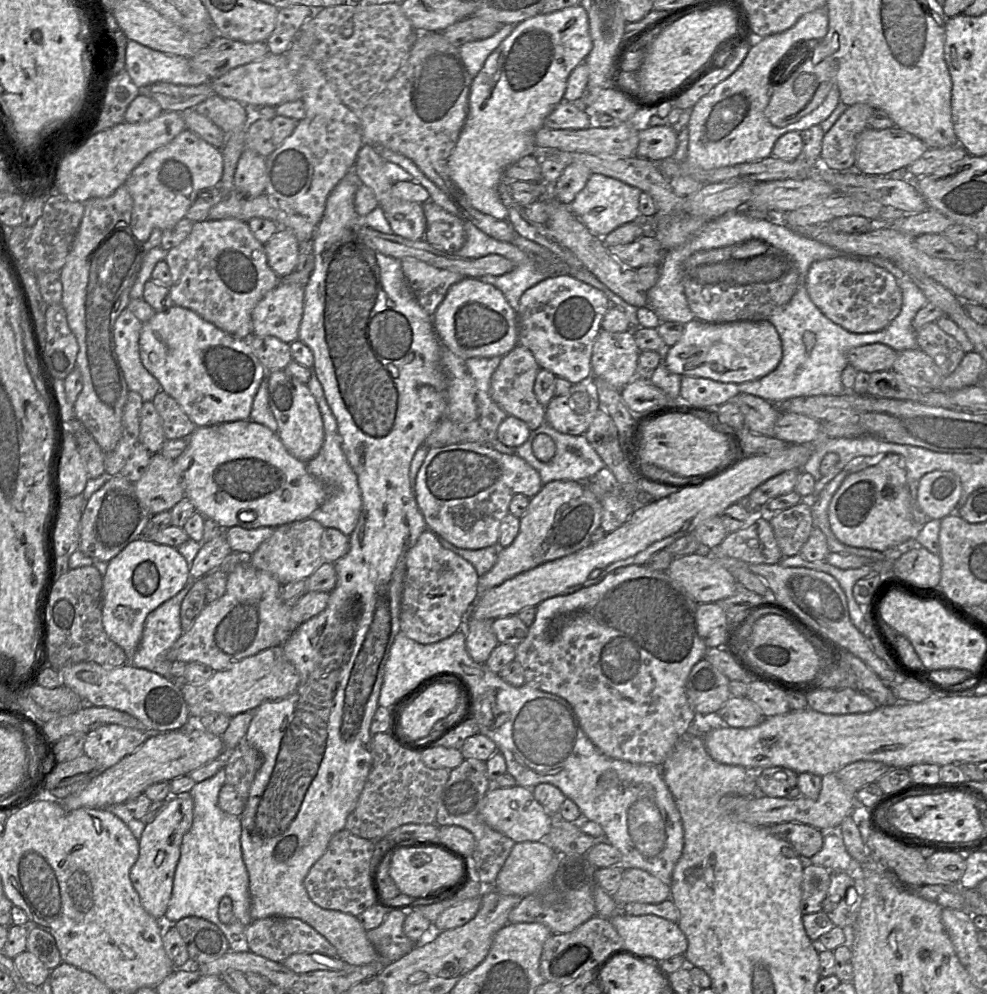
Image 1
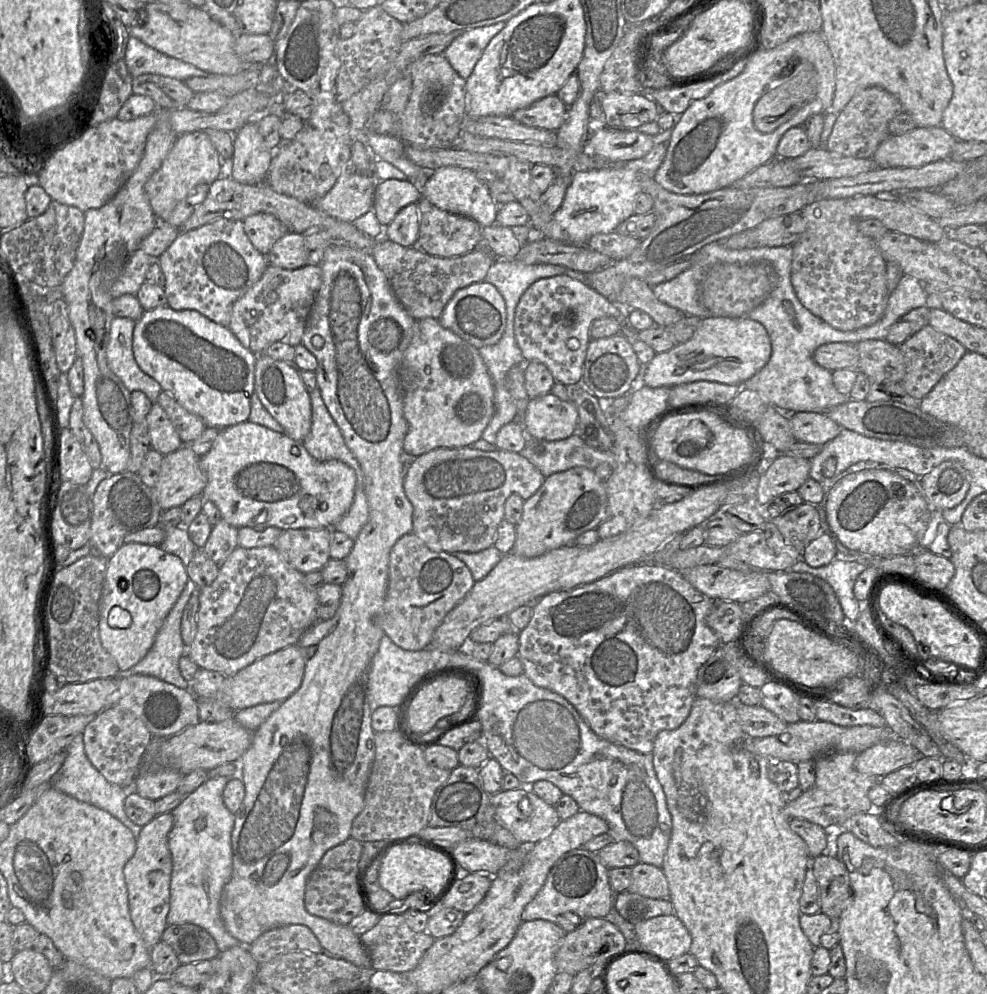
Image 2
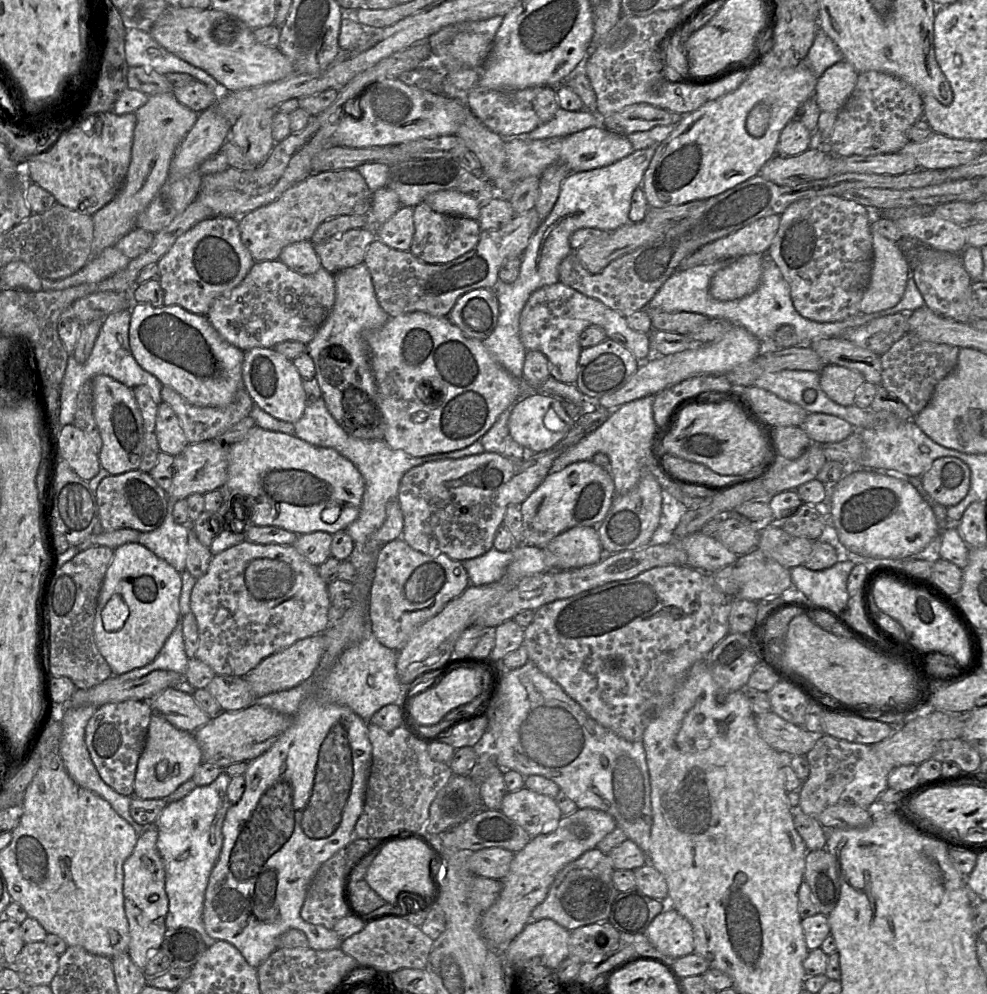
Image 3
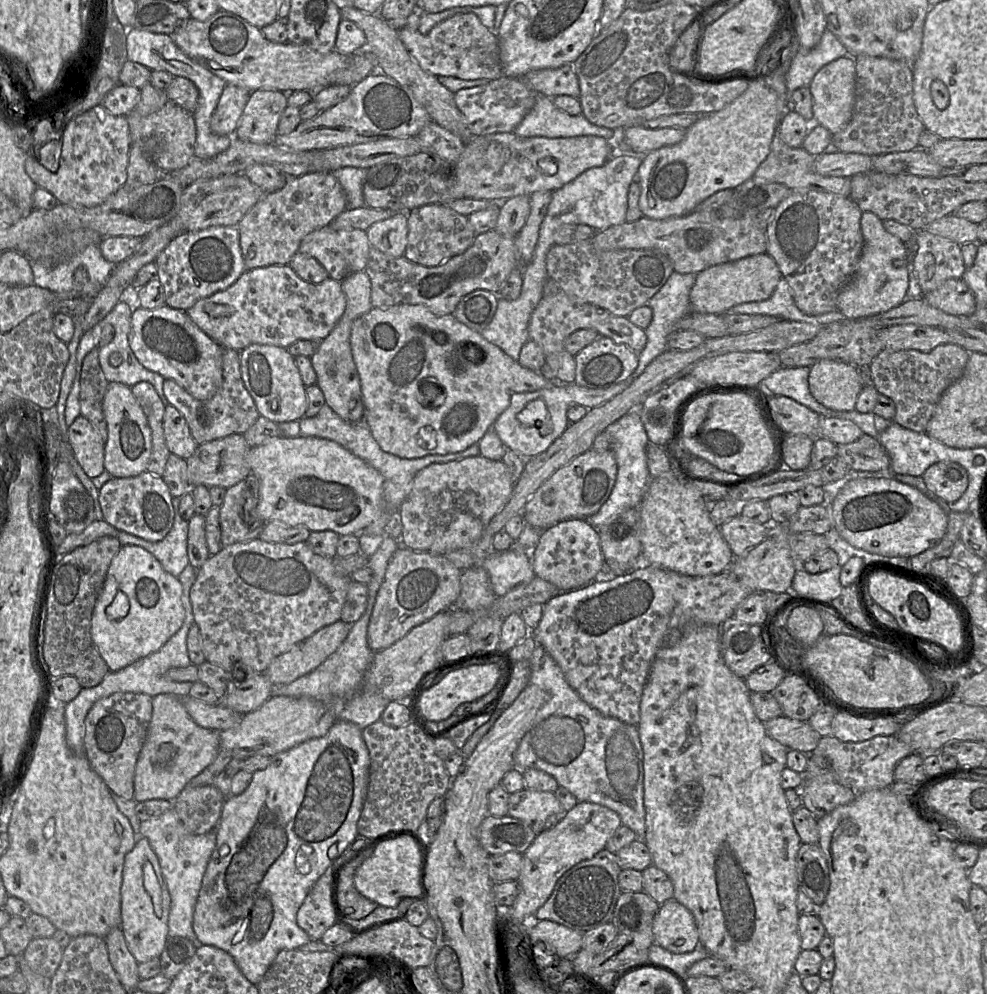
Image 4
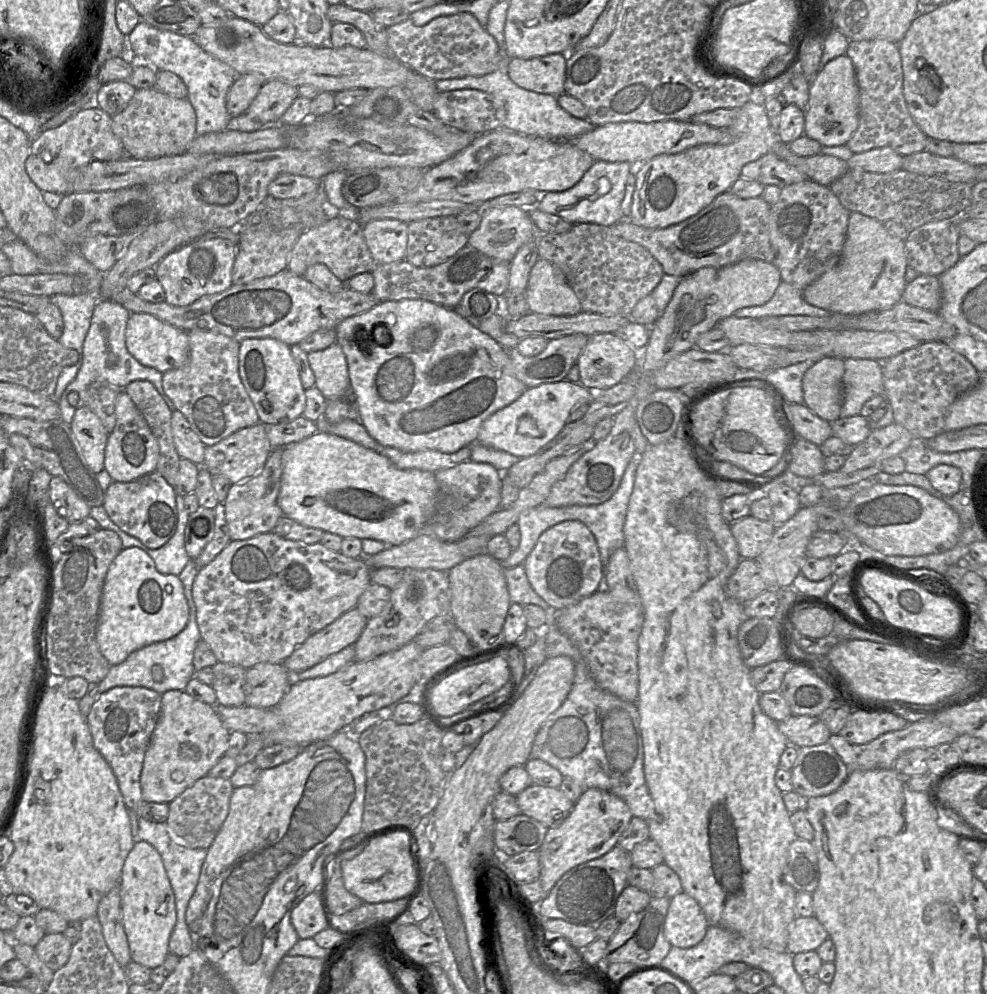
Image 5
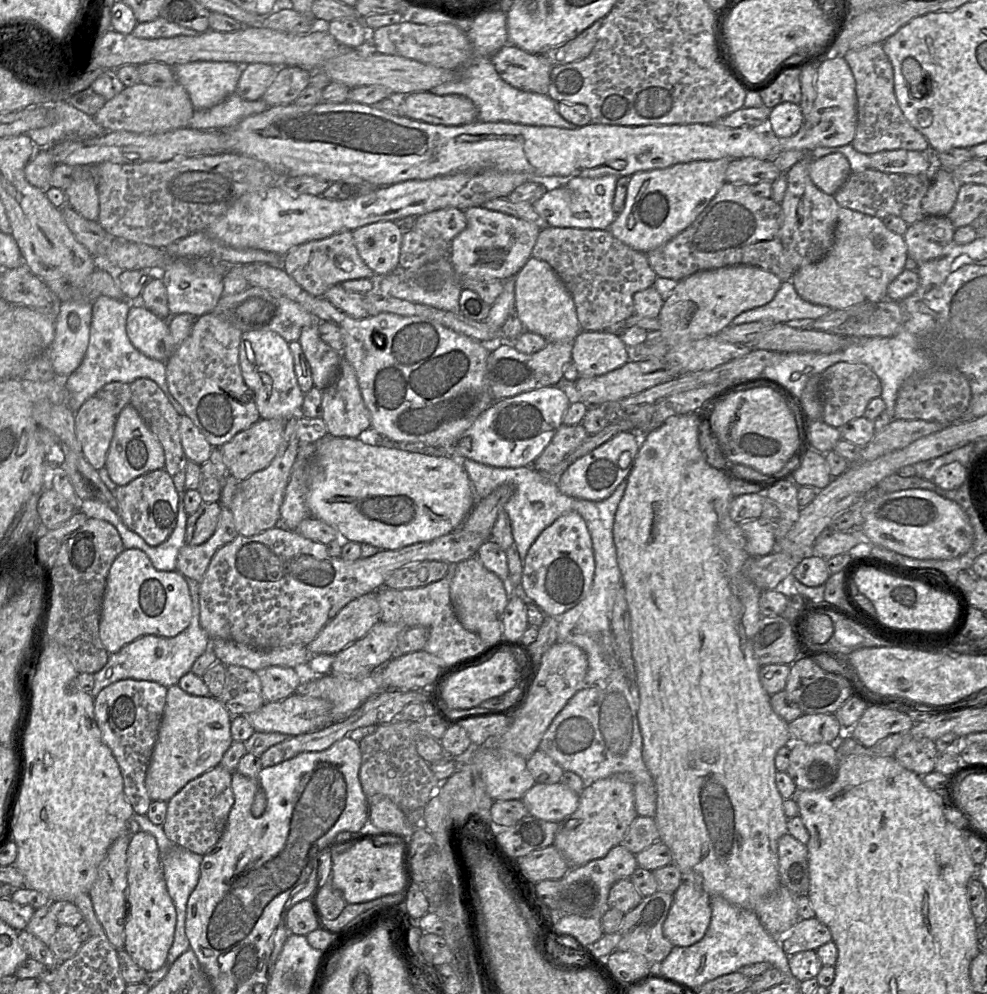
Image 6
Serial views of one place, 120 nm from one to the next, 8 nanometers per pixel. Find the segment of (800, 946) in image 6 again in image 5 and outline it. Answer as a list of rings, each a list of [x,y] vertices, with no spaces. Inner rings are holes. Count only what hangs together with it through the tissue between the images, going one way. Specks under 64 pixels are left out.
[[[796,916],[790,926],[786,950],[792,955],[816,951],[828,938],[828,933],[814,917]]]

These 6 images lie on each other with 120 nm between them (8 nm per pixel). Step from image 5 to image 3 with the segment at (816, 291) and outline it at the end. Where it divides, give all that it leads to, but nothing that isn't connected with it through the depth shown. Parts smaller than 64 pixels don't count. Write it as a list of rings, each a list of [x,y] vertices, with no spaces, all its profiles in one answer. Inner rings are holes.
[[[871,222],[871,235],[872,235],[872,240],[873,240],[873,265],[872,265],[869,285],[860,303],[859,313],[863,313],[863,314],[871,314],[871,313],[880,312],[897,305],[897,303],[901,300],[905,292],[905,288],[906,288],[906,284],[907,284],[907,280],[909,276],[908,261],[905,255],[903,254],[902,250],[900,249],[899,245],[885,238],[880,233],[875,231],[872,228],[872,222]]]

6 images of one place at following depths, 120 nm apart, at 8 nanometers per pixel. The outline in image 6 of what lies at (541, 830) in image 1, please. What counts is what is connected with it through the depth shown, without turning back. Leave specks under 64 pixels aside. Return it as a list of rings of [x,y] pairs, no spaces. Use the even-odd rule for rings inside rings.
[[[560,782],[535,783],[521,800],[529,815],[541,820],[561,823],[576,811],[579,794]]]

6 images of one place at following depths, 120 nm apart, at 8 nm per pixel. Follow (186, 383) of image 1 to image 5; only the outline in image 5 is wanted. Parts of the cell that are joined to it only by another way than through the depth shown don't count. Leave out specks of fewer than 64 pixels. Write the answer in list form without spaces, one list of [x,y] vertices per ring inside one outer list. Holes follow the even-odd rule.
[[[142,312],[130,313],[126,325],[126,347],[142,365],[155,368],[162,373],[183,366],[189,354],[187,331]]]

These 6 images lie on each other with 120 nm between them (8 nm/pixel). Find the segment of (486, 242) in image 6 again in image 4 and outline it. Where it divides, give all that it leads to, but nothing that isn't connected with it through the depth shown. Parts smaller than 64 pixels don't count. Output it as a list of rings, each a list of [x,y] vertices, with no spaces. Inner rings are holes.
[[[519,195],[509,198],[500,208],[494,230],[506,237],[516,237],[525,225],[529,214],[530,196]]]

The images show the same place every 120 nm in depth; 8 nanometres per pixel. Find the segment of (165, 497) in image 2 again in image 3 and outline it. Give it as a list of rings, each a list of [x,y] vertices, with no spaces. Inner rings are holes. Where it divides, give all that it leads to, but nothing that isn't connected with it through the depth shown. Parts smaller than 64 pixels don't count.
[[[218,440],[190,443],[174,457],[172,484],[168,496],[172,500],[186,499],[194,493],[205,494],[220,489],[227,478],[227,446]]]

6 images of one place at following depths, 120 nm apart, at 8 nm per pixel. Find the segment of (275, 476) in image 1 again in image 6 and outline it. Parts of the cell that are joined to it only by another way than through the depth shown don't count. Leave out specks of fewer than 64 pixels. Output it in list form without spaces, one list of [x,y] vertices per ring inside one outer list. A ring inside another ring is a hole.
[[[327,434],[314,443],[306,503],[310,516],[336,528],[343,541],[397,550],[460,528],[476,499],[467,472],[453,453],[434,456]]]

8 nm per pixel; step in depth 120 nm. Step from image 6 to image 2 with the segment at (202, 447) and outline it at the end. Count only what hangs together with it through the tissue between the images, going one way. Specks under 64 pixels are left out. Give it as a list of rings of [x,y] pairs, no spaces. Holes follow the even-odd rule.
[[[154,403],[147,415],[151,448],[163,456],[172,453],[183,446],[179,435],[168,418],[164,409]]]

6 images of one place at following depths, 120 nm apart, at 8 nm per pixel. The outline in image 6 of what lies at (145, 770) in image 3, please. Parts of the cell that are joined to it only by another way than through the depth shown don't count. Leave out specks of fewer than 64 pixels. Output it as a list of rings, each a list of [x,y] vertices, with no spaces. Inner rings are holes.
[[[177,684],[167,688],[164,714],[146,773],[145,785],[152,801],[168,802],[189,781],[217,767],[233,743],[232,715],[212,696],[194,696]]]

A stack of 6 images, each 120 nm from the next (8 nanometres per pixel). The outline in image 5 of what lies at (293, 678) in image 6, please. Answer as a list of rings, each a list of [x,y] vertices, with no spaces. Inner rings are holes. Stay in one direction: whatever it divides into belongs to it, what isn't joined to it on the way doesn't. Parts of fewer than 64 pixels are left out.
[[[261,663],[246,670],[245,705],[274,708],[292,684],[292,675],[282,663]]]

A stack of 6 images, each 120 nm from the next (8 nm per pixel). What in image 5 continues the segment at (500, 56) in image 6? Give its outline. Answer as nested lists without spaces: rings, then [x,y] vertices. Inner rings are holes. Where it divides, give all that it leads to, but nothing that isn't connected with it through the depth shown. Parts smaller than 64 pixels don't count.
[[[550,54],[531,59],[511,58],[508,75],[528,91],[558,97],[564,94],[567,54]]]

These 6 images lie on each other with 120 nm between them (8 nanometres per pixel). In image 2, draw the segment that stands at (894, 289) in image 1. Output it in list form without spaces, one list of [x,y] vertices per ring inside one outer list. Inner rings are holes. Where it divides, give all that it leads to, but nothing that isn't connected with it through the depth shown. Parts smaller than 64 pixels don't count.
[[[817,199],[800,211],[806,228],[791,245],[790,279],[805,308],[836,329],[852,331],[873,325],[882,318],[890,292],[886,283],[886,261],[877,240],[859,231],[859,219],[845,212],[845,201]]]

